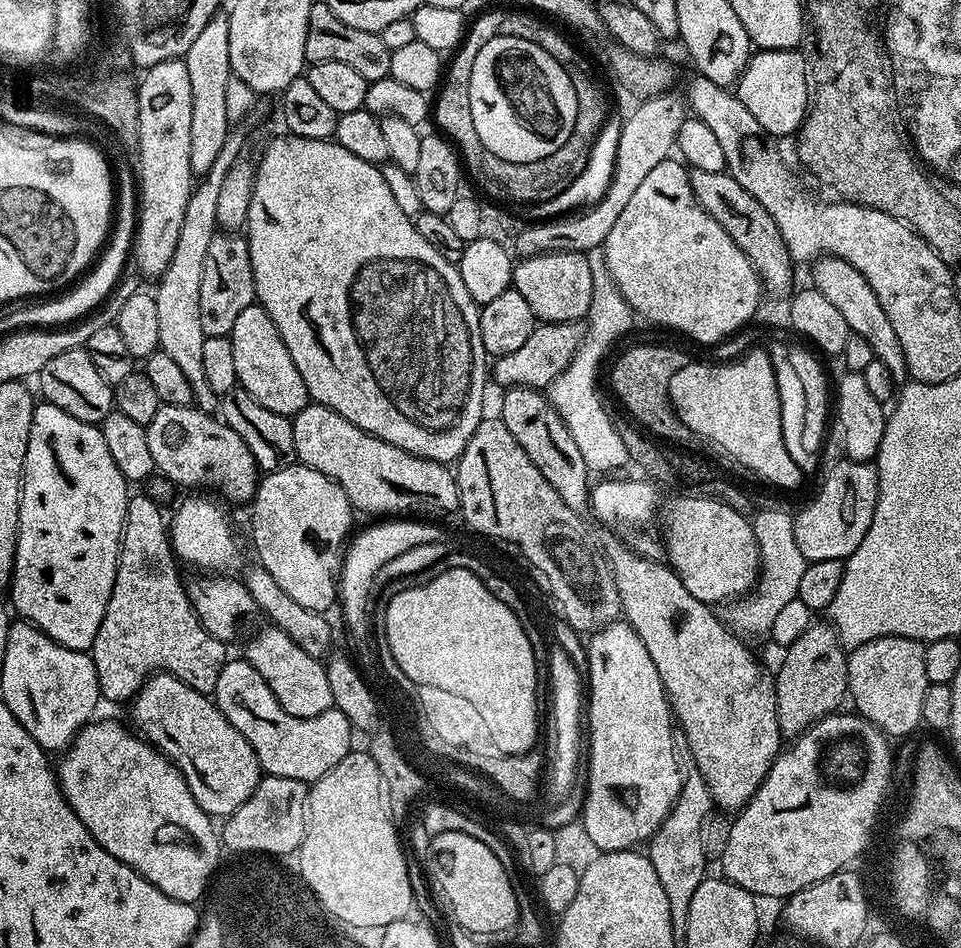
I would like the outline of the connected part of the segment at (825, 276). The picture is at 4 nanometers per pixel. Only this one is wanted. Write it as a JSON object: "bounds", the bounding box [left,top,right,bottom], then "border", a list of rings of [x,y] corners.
{"bounds":[811,256,908,382],"border":[[[822,256],[811,265],[811,283],[828,299],[837,310],[846,318],[849,333],[866,338],[870,342],[873,357],[892,372],[893,380],[900,382],[908,376],[906,358],[902,354],[902,346],[898,343],[898,334],[894,334],[894,326],[890,326],[890,318],[886,318],[886,310],[882,310],[882,302],[870,290],[870,282],[850,266],[850,262],[840,260],[836,256]]]}

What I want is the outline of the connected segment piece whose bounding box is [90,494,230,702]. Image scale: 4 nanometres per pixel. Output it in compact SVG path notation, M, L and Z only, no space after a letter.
M132 494L128 497L126 518L122 521L120 534L120 560L112 577L110 602L104 608L102 622L96 626L96 637L90 649L94 670L98 674L100 694L105 701L131 701L144 681L158 672L169 672L199 692L215 693L218 674L222 674L222 666L230 659L230 653L224 649L227 648L225 641L214 638L214 634L202 626L192 608L185 581L180 581L181 569L172 550L170 524L166 512L160 508L163 507L148 494Z

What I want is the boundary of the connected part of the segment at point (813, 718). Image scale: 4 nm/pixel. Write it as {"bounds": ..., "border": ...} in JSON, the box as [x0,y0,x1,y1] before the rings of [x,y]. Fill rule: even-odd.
{"bounds":[775,622,848,740],"border":[[[828,622],[825,624],[811,623],[809,628],[799,636],[787,652],[780,672],[775,675],[776,682],[776,713],[780,734],[783,739],[793,740],[808,728],[829,715],[833,715],[842,700],[847,697],[848,689],[848,657],[847,651],[840,642],[835,627]]]}

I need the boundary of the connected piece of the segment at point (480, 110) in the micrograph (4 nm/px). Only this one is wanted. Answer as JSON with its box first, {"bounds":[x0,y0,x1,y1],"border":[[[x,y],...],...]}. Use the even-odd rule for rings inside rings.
{"bounds":[468,36,576,164],"border":[[[495,36],[486,42],[486,46],[482,46],[482,50],[478,50],[468,87],[471,117],[474,118],[474,127],[478,130],[482,144],[498,158],[515,164],[534,162],[538,158],[544,158],[550,149],[556,148],[559,140],[564,140],[565,134],[571,130],[576,91],[569,69],[564,69],[552,56],[555,55],[549,49],[526,38],[513,36]]]}

